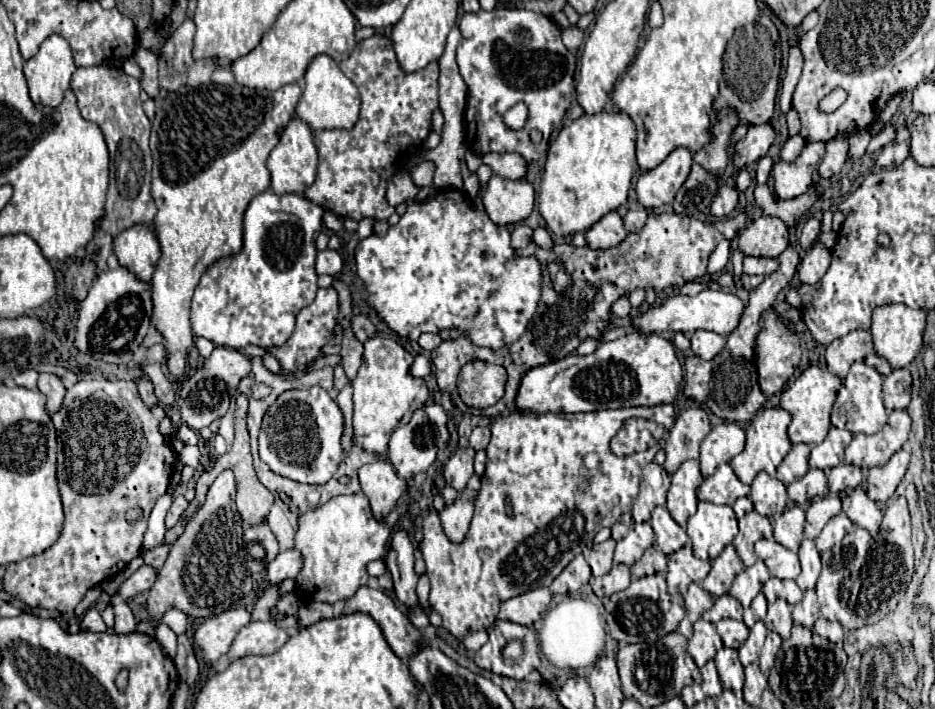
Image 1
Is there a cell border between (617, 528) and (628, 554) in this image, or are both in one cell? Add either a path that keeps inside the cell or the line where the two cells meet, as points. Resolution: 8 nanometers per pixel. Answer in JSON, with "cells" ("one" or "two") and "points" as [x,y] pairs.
{"cells":"two","points":[[617,542],[620,541],[620,539],[623,539],[628,534],[628,531],[630,530],[630,527],[634,522]]}

